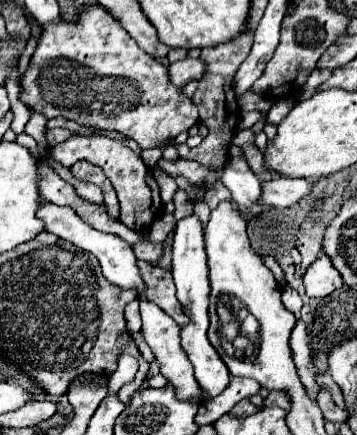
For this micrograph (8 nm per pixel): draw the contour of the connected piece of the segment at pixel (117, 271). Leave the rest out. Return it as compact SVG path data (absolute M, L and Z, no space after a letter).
M42 200L40 208L38 208L38 218L44 222L44 230L66 240L66 242L72 242L74 246L82 248L84 252L90 252L94 254L98 260L100 260L100 266L102 266L102 272L106 276L106 280L110 280L112 284L116 286L122 286L124 290L130 290L134 288L136 292L142 292L142 278L140 278L140 272L138 272L138 266L136 266L136 256L132 252L132 248L118 236L114 234L106 234L106 232L100 232L96 228L92 228L90 224L86 224L74 210L70 208L62 208L62 206L56 206L52 202L46 202Z

